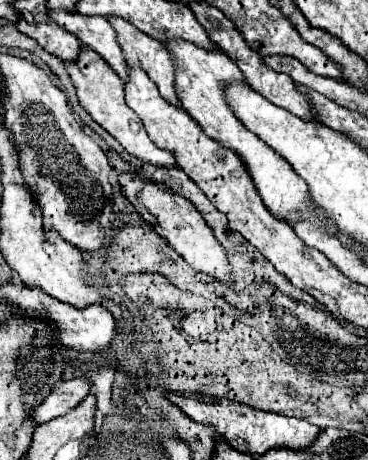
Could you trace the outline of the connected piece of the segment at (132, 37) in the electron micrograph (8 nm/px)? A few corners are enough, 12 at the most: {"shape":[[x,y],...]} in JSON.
{"shape":[[110,18],[128,66],[142,68],[162,98],[182,108],[166,46]]}

